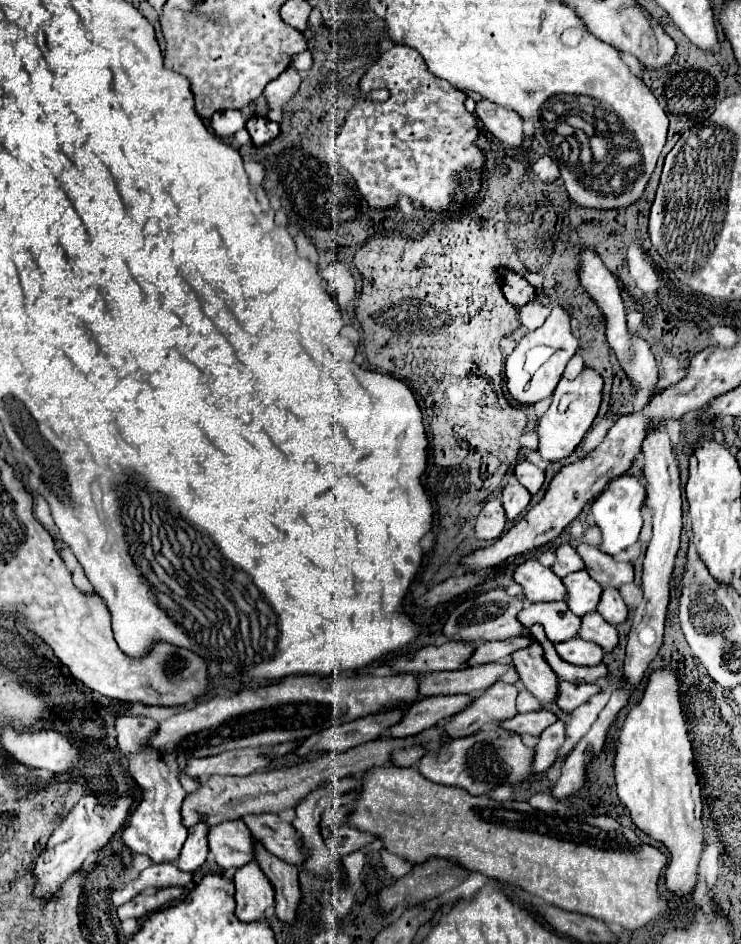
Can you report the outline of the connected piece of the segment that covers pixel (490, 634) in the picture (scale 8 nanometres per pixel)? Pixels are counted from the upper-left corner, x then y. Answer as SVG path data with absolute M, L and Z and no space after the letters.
M494 589L488 593L482 593L474 599L464 601L458 609L452 611L448 617L442 633L446 637L458 637L468 643L476 643L478 639L510 639L510 637L520 637L520 633L526 631L526 627L518 621L518 613L524 609L524 601L518 597L512 597L506 593L506 589Z

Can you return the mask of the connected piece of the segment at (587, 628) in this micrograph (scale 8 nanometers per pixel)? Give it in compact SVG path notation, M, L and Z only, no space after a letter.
M588 613L582 617L582 629L578 633L582 639L600 645L606 653L610 653L618 645L618 631L614 625L606 623L600 613Z

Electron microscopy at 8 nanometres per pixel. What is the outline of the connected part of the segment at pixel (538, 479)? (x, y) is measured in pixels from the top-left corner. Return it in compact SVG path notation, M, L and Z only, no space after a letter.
M522 461L522 463L516 465L516 477L518 477L518 481L520 481L532 495L536 495L538 489L542 487L546 475L544 475L544 471L542 471L540 467L532 465L530 461Z

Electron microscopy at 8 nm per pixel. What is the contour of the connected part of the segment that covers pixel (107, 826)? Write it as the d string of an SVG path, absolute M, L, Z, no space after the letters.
M84 795L78 801L78 805L70 811L70 815L62 821L62 825L52 833L52 837L46 845L46 851L40 855L40 859L34 867L34 877L36 877L34 897L44 899L44 901L52 901L56 897L56 893L60 893L66 879L72 873L82 869L88 855L104 849L108 845L108 841L112 839L112 835L116 835L122 829L122 823L128 815L130 805L132 805L132 797L122 797L114 805L96 807L96 797L94 795Z

